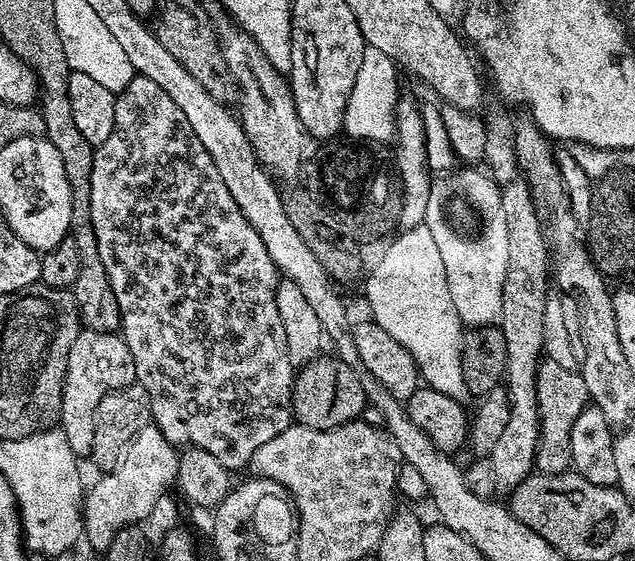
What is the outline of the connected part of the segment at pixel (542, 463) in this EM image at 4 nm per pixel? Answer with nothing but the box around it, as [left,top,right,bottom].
[536,358,591,474]

